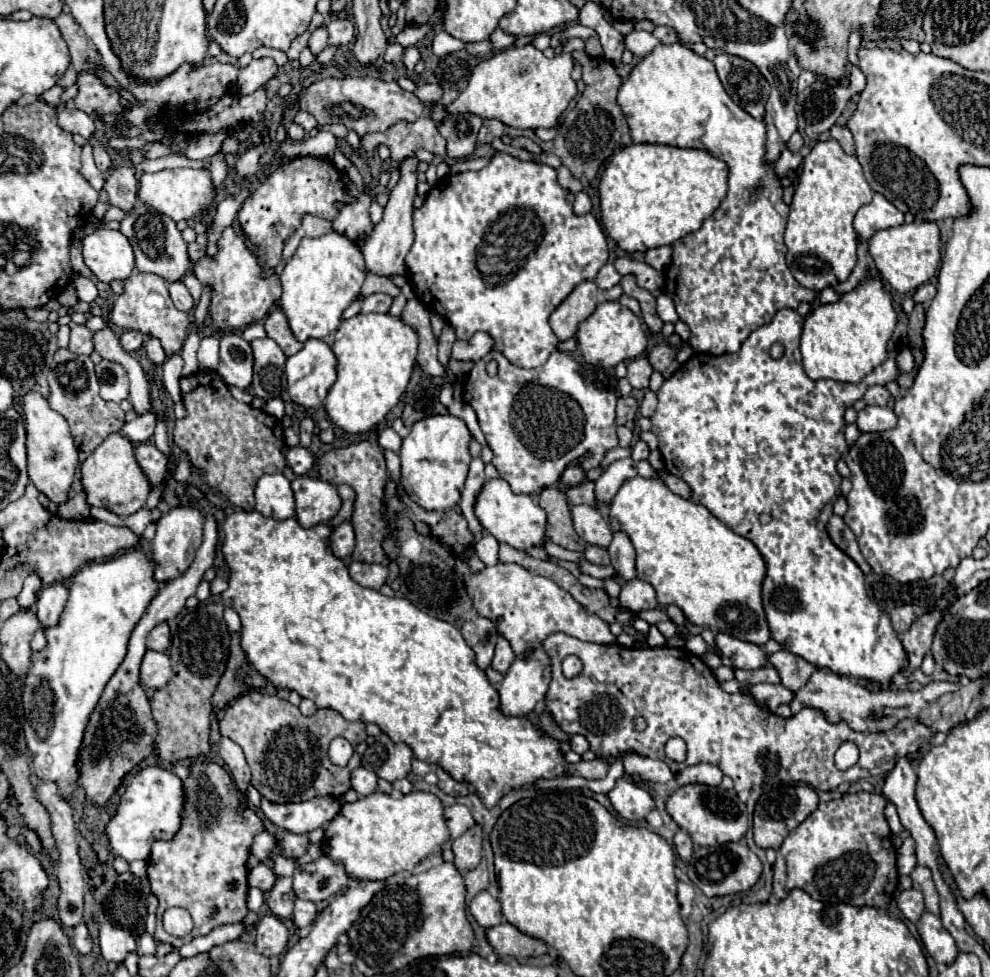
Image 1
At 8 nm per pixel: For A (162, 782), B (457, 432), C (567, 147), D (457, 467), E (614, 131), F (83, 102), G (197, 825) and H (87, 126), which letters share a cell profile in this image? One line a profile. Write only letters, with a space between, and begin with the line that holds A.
A
B D
C E
F
G
H

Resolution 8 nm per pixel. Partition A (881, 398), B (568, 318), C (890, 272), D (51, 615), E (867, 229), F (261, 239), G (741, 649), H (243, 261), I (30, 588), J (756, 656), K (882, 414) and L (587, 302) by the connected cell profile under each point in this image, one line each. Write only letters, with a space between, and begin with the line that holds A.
A
B L
C
D
E
F
G J
H
I
K

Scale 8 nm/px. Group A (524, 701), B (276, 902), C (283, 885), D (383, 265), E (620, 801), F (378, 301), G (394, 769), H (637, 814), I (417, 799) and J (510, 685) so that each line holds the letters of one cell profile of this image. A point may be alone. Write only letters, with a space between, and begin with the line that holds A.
A J
B C
D
E H
F
G
I

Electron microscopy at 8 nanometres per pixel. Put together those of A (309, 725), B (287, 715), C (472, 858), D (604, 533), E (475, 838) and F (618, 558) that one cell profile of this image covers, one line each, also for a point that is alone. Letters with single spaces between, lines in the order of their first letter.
A B
C E
D
F

